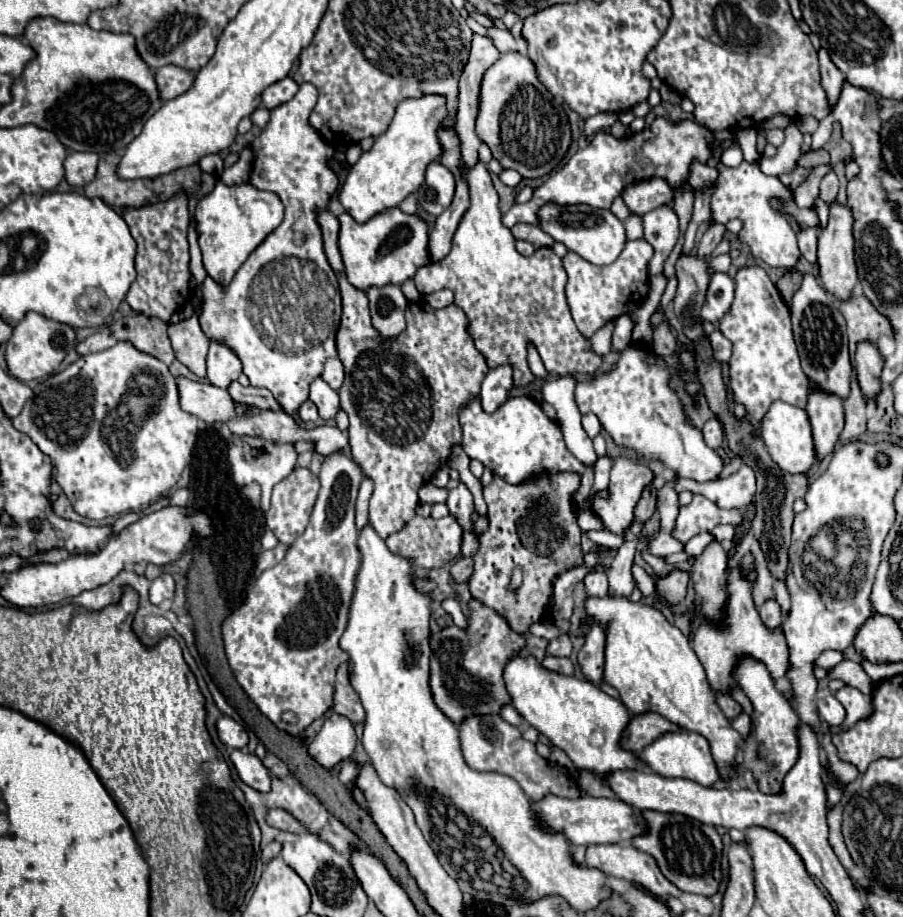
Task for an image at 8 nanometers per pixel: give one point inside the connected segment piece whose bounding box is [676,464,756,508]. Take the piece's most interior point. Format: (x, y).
(736, 491)

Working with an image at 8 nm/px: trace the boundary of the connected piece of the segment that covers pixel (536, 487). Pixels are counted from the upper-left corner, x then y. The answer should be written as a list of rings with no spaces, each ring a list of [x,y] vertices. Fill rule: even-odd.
[[[566,472],[540,476],[522,486],[510,486],[494,476],[490,486],[484,488],[490,528],[480,536],[480,550],[474,556],[474,574],[468,584],[474,598],[498,610],[520,634],[528,634],[532,624],[550,616],[546,608],[552,598],[552,578],[584,564],[580,550],[582,530],[576,524],[574,504],[578,484],[580,476]],[[516,566],[522,568],[524,582],[518,592],[508,594],[508,582]]]

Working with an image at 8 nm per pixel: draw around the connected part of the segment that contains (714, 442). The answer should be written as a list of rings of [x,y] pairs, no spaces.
[[[710,418],[710,420],[704,424],[704,428],[702,428],[702,436],[704,436],[706,446],[710,446],[710,448],[716,450],[716,448],[722,446],[724,430],[722,430],[722,426],[720,426],[720,422],[718,422],[716,418]]]

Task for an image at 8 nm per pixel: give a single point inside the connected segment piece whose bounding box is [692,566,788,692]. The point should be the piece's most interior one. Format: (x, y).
(718, 649)

